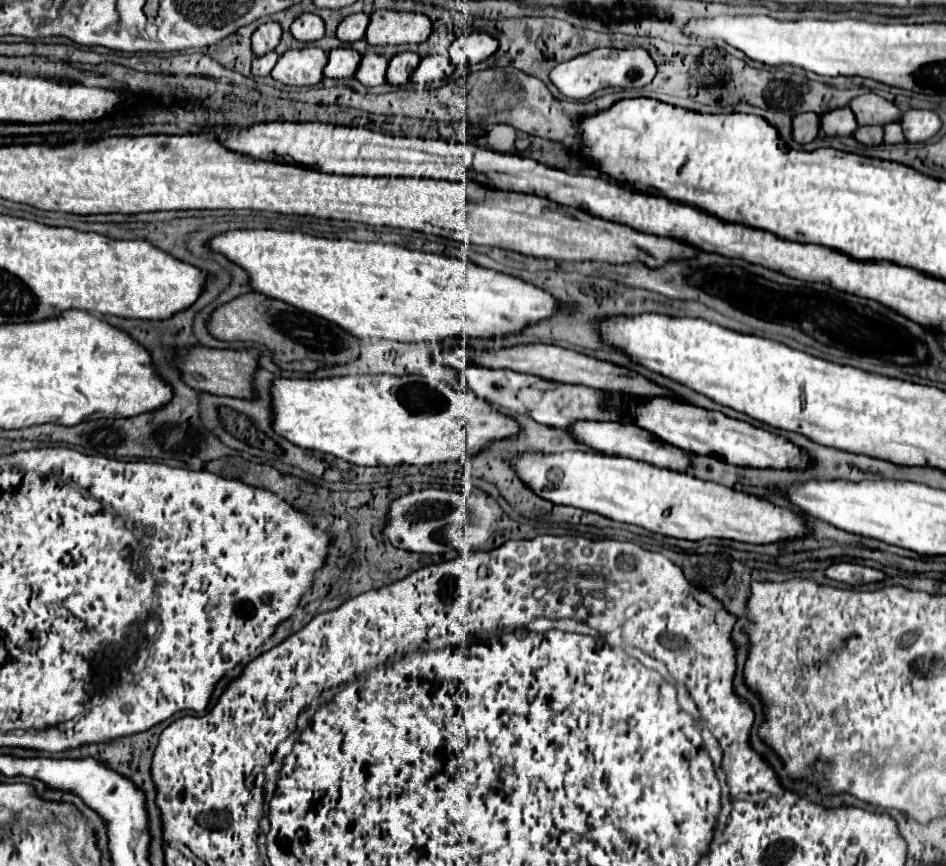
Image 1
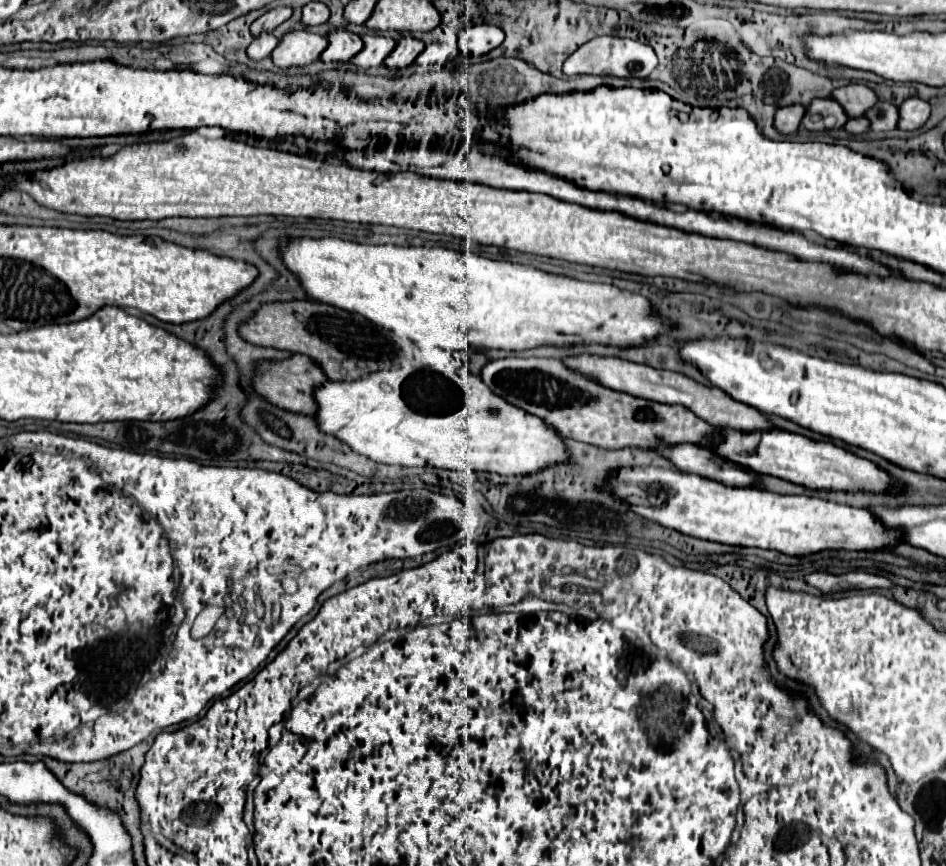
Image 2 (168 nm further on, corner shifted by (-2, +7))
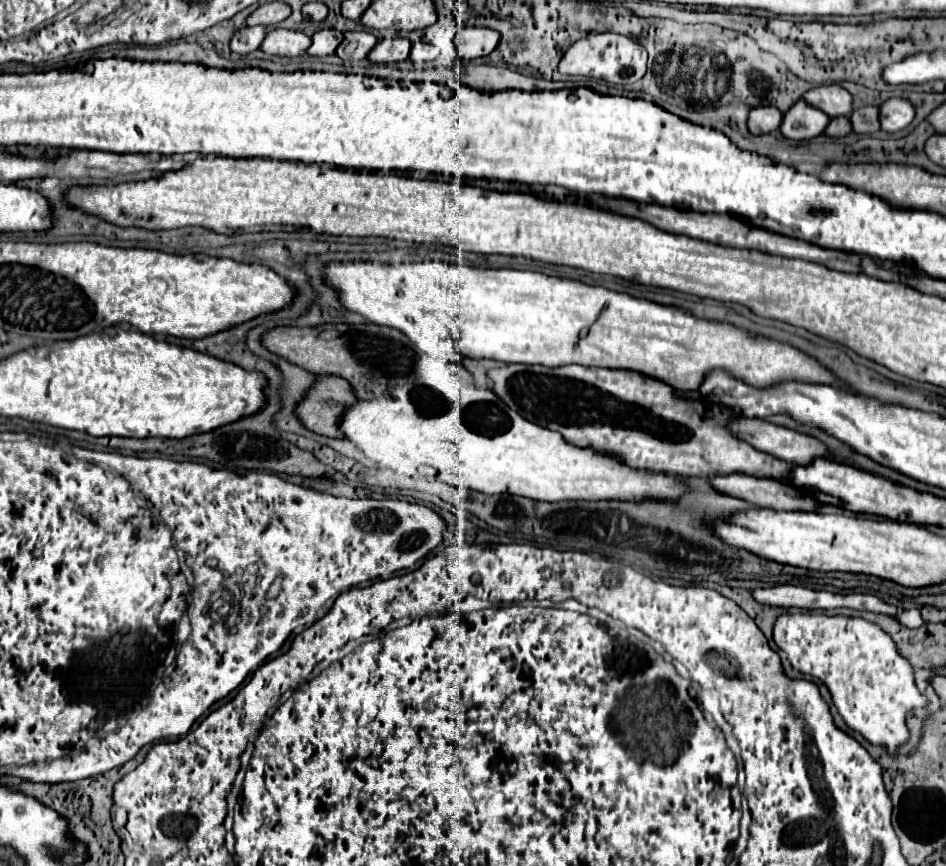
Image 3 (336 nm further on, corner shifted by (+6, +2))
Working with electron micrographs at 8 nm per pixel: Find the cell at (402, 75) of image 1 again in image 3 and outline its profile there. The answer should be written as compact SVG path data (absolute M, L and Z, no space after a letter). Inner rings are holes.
M402 37L382 39L376 43L374 51L370 51L368 59L372 63L398 63L410 55L410 47L412 47L412 43Z

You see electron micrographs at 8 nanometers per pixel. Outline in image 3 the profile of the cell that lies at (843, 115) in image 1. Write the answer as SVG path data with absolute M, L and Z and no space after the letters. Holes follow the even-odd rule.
M798 99L790 111L784 113L780 123L780 133L788 139L812 139L824 133L830 117L816 107L810 107L804 99Z

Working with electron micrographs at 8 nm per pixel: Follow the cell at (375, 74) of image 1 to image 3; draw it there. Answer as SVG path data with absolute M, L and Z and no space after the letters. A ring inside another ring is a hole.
M348 31L348 33L344 33L344 41L340 43L336 55L340 59L360 61L360 59L368 57L368 53L372 51L372 47L376 43L378 43L378 39L368 31Z

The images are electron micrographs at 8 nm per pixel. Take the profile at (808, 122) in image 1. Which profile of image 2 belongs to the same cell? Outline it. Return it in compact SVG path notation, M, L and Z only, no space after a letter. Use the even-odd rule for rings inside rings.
M784 106L784 108L778 108L774 124L782 134L794 134L798 130L804 114L806 114L804 106Z

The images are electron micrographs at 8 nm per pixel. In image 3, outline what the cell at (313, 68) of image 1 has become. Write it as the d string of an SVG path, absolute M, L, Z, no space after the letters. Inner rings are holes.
M272 29L266 33L262 41L262 51L268 55L280 55L280 57L298 57L306 53L310 47L310 37L302 31L290 31L290 29Z

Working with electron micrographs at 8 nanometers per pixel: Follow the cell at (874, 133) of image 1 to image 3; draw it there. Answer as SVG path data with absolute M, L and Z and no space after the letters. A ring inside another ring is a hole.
M834 117L834 119L830 119L828 127L824 129L824 133L830 137L844 137L850 131L852 131L852 125L850 125L848 117Z

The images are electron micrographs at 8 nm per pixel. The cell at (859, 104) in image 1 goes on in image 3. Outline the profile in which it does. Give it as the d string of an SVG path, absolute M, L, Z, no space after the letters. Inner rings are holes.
M820 85L814 87L810 91L806 91L806 95L802 95L802 99L824 111L828 117L838 117L838 115L850 115L852 113L852 95L842 89L840 85Z

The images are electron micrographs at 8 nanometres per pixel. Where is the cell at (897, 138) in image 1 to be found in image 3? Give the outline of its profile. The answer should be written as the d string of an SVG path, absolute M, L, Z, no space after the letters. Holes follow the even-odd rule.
M860 107L860 109L852 111L850 121L852 121L852 131L854 133L874 133L874 131L880 131L878 107Z

